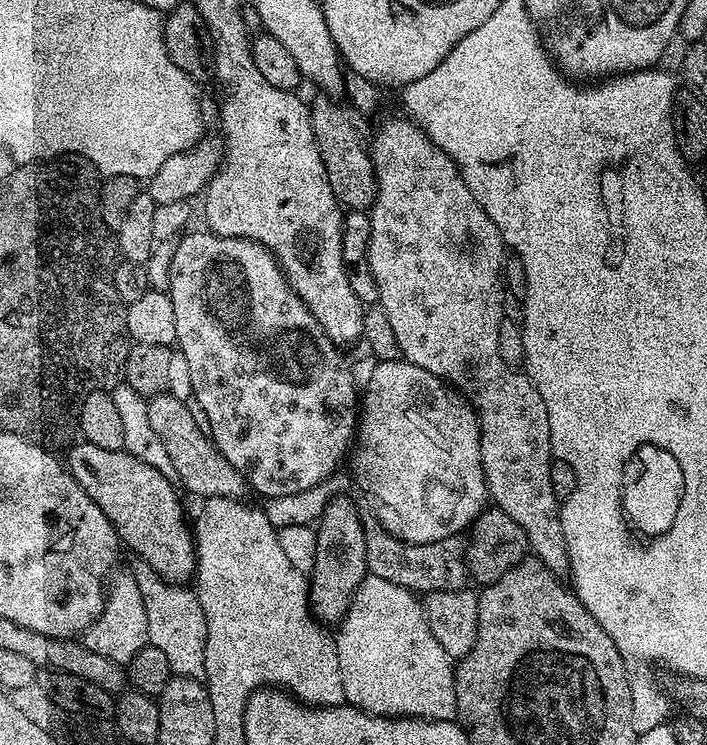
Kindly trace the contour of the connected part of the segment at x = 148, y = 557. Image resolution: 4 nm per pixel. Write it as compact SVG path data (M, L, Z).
M87 442L79 443L73 443L67 449L69 452L66 467L80 483L82 490L86 490L90 498L94 498L102 514L110 518L116 535L120 537L121 545L125 549L133 548L135 555L144 559L163 580L168 580L171 584L187 585L196 575L196 542L189 521L188 524L184 521L184 508L176 497L177 485L165 473L154 470L154 466L146 466L146 462L134 458L126 450L115 452L102 450L102 446Z

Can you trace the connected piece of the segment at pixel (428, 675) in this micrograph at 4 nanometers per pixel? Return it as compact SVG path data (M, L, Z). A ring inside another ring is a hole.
M365 576L352 598L348 613L335 629L338 670L342 674L344 699L353 708L371 716L415 718L418 720L456 720L456 669L454 661L430 634L426 608L417 593L386 582L386 578Z

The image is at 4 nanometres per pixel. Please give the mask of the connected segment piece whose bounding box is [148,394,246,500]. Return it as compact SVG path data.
M171 394L153 396L148 400L150 426L154 426L154 434L162 438L162 446L166 446L166 454L170 454L175 479L181 485L184 483L199 498L221 496L235 500L243 497L243 492L246 492L244 475L234 466L230 466L230 462L226 462L224 455L213 444L211 435L202 427L197 413L184 404L187 403L181 397Z

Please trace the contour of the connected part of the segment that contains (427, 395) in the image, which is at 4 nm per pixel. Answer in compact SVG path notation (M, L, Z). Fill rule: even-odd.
M403 358L398 360L381 360L377 363L374 374L370 378L370 386L363 389L362 407L358 412L358 431L354 437L354 456L356 452L356 480L378 500L382 507L392 511L393 524L391 531L401 540L415 544L429 544L438 542L442 538L460 536L464 531L471 529L480 513L485 511L489 503L488 486L482 470L482 450L480 449L480 423L476 420L476 412L472 405L456 391L450 384L445 384L440 377L430 374L430 370L422 370L422 366L414 366Z

